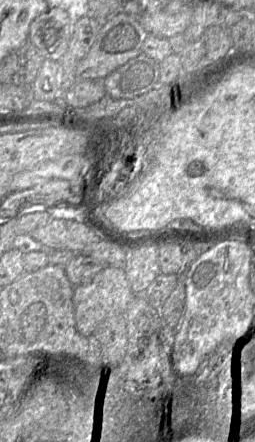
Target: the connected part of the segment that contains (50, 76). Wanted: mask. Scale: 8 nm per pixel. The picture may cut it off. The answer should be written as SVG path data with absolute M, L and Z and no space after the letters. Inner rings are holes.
M45 59L32 83L34 100L54 100L63 96L65 73L59 60Z

